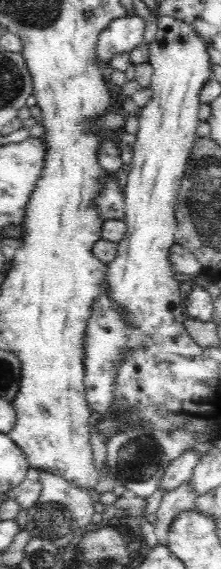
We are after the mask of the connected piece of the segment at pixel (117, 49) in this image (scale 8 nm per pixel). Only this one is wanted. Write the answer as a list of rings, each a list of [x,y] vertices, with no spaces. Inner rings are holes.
[[[141,16],[117,18],[99,34],[96,47],[99,61],[109,62],[113,55],[129,53],[142,44],[147,24]]]

